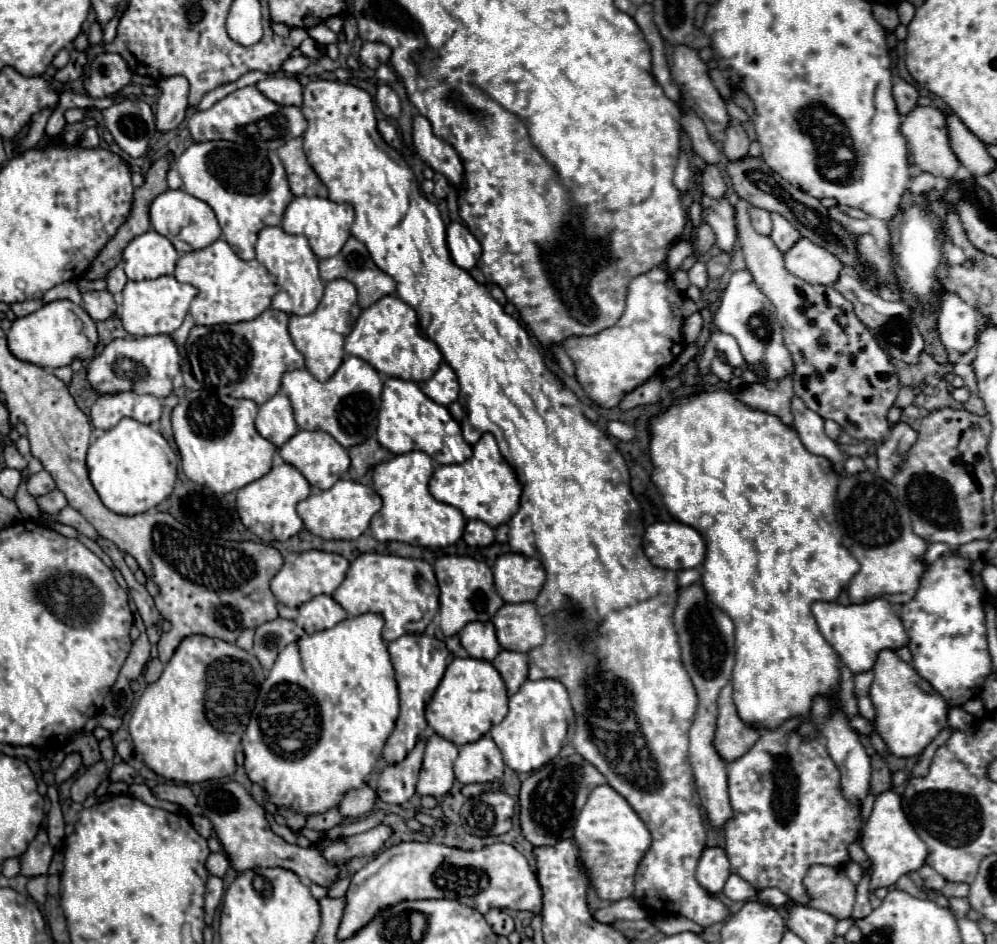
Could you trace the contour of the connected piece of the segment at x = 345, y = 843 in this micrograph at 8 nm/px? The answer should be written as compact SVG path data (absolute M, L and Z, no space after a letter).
M379 824L363 834L349 836L335 840L323 850L323 858L327 862L343 862L349 858L359 858L359 856L373 856L379 852L385 844L385 840L391 836L391 828L385 824Z

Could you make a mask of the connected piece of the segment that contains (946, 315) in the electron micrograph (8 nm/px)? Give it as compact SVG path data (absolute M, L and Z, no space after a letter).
M943 292L937 312L937 332L947 350L957 350L959 354L969 352L975 344L977 310L961 300L955 292Z

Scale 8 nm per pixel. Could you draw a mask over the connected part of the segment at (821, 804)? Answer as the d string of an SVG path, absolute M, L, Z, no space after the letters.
M801 718L785 720L779 728L767 730L741 758L727 764L733 818L725 824L725 850L731 860L731 872L745 878L757 890L773 886L795 902L809 904L811 896L803 886L807 870L815 864L843 868L851 860L849 846L859 838L863 816L861 808L843 796L839 768L831 760L827 746L819 738L803 738L799 724Z

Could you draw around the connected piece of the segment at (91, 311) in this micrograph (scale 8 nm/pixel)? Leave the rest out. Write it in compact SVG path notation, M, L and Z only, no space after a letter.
M107 290L99 292L85 292L83 294L83 308L93 320L107 320L115 314L117 302Z

